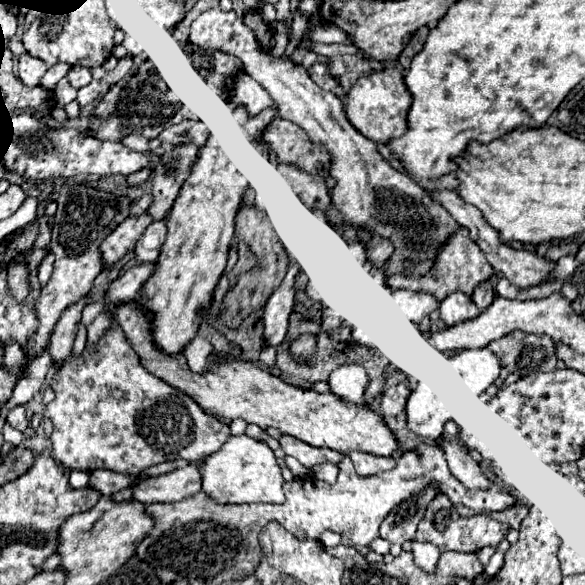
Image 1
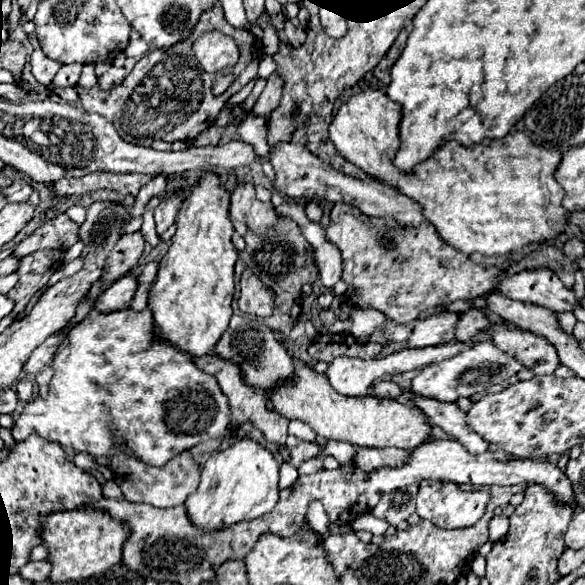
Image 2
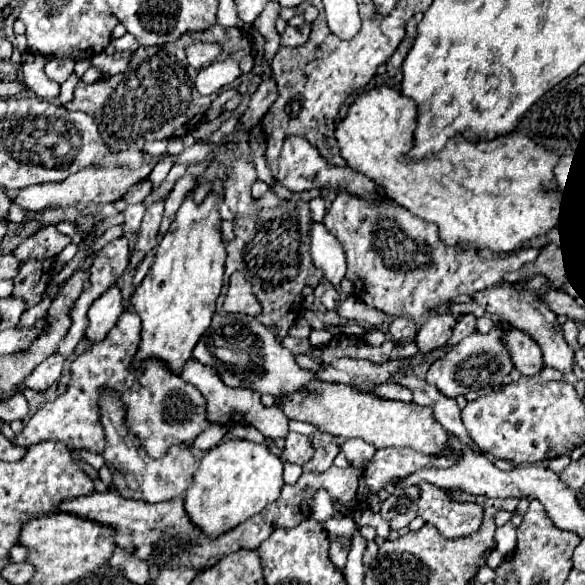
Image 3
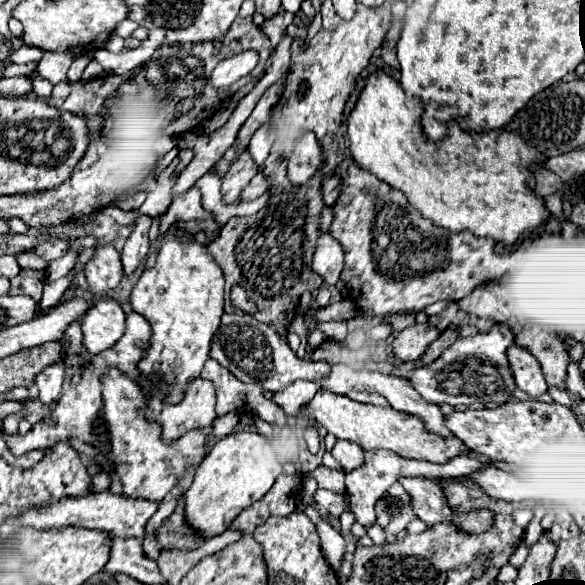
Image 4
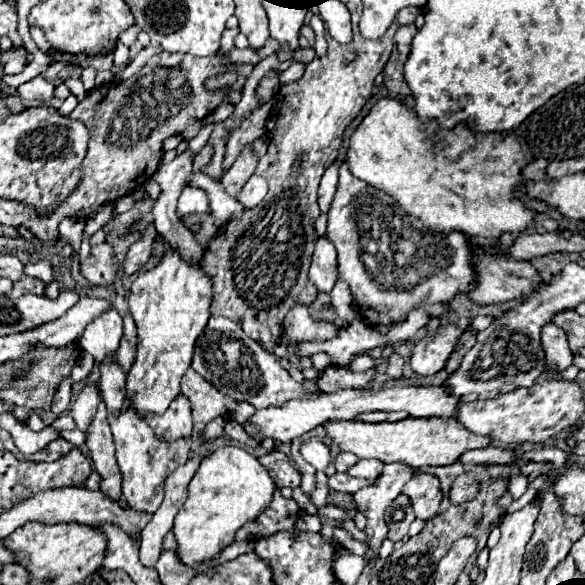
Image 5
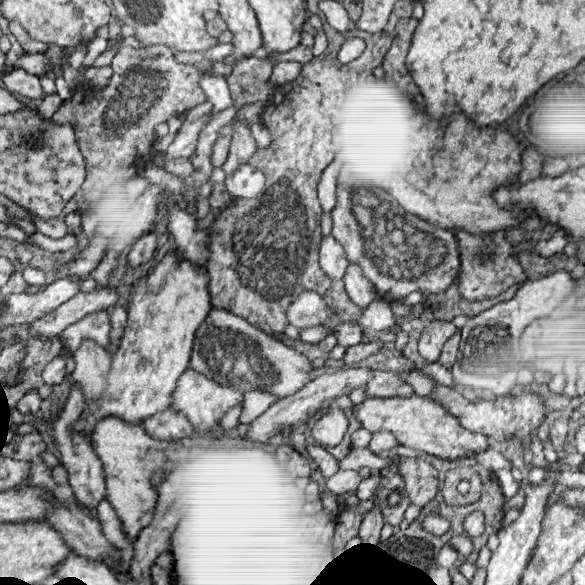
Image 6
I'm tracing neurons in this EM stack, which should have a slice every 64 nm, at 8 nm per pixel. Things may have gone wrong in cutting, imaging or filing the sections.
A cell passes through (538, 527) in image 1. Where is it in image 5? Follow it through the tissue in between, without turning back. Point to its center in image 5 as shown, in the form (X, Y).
(555, 533)

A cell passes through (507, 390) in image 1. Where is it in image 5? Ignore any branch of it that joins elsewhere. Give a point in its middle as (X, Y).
(537, 414)

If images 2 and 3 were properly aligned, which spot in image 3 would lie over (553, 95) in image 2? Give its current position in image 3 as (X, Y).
(557, 95)

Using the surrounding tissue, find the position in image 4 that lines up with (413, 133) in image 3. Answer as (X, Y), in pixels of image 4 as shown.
(413, 123)

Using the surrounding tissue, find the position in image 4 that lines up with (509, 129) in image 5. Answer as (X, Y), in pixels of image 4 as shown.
(499, 124)

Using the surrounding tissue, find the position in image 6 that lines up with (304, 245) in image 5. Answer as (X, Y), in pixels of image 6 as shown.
(310, 236)

